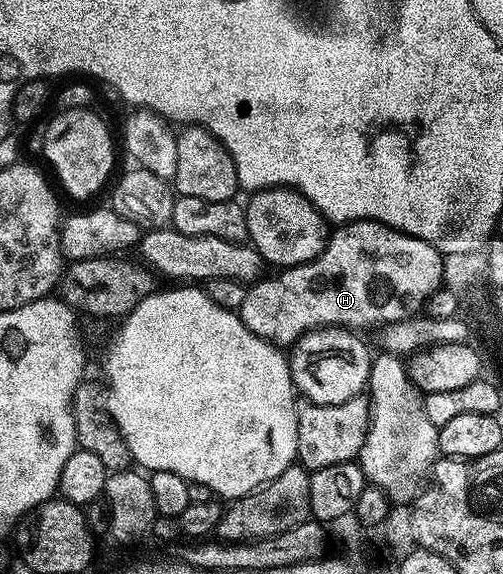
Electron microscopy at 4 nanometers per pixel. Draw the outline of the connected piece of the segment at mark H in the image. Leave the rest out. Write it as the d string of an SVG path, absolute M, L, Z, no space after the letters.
M354 219L350 223L335 226L329 232L326 248L310 263L281 268L280 275L286 278L286 283L282 279L262 277L247 286L244 305L238 307L236 314L252 333L256 333L256 337L266 339L279 349L289 348L298 342L299 337L318 327L381 329L387 323L413 319L438 289L440 291L443 286L443 258L442 252L428 245L428 241L420 241L405 235L403 231L397 231L395 227L371 219Z

